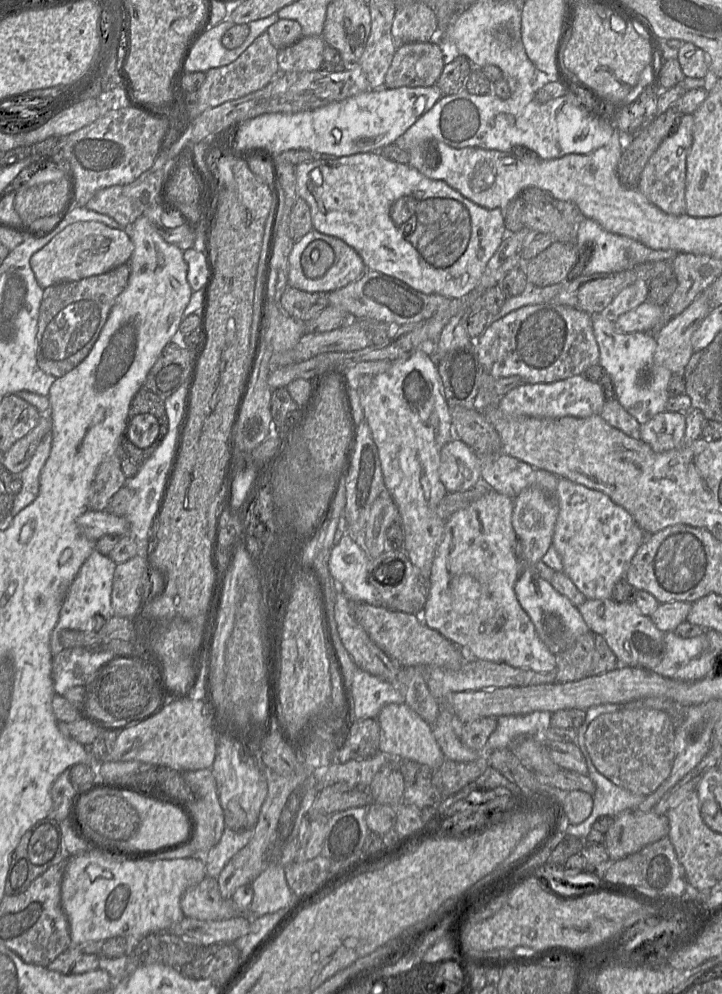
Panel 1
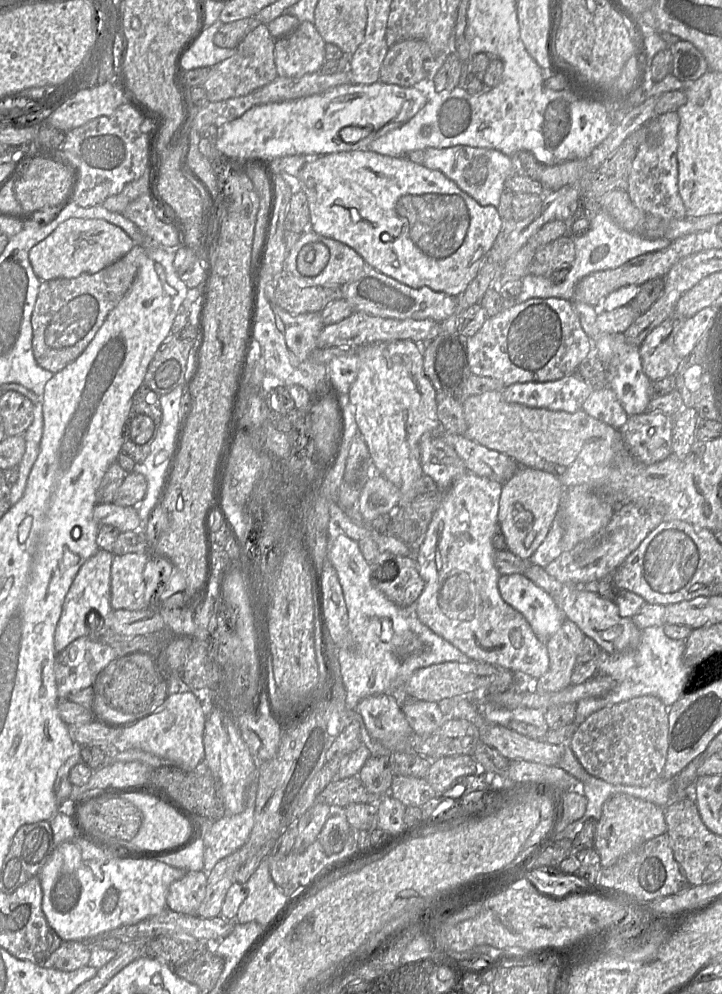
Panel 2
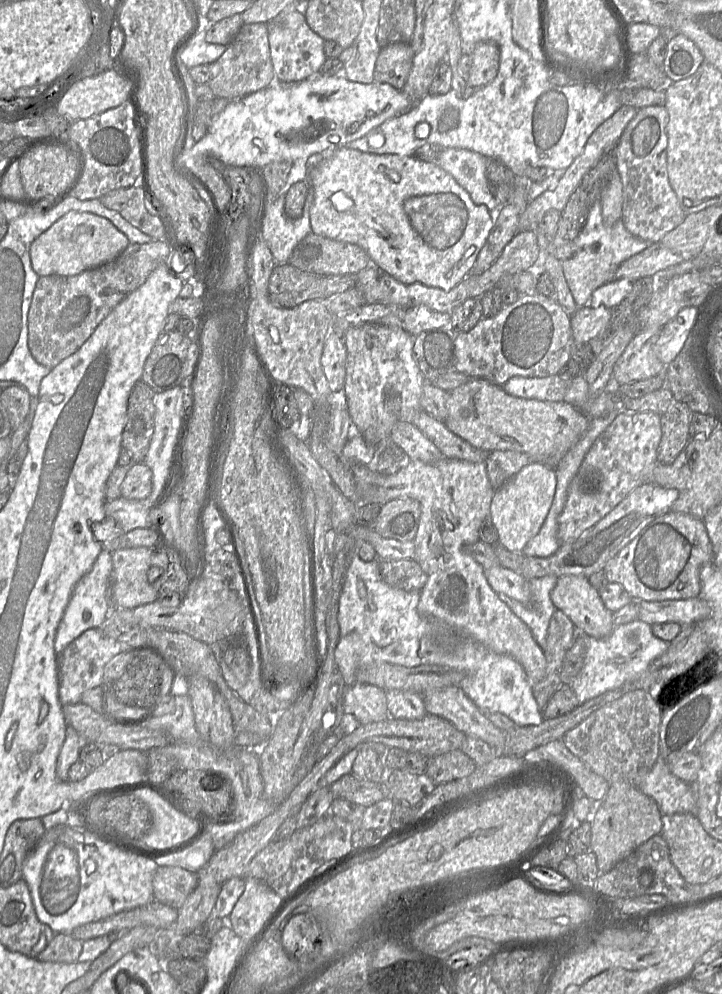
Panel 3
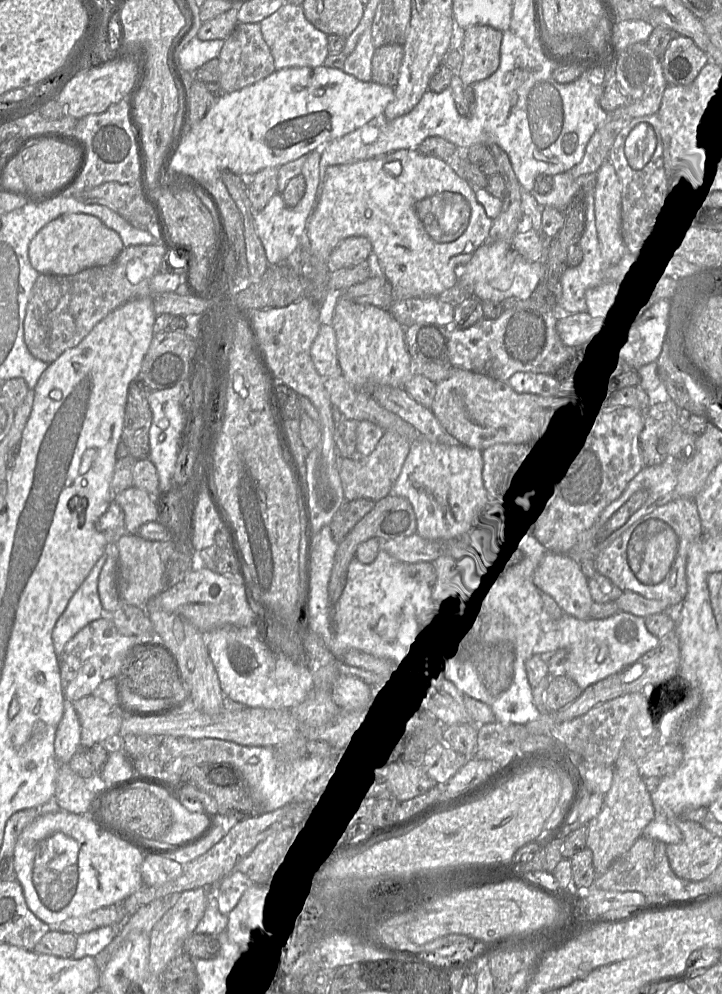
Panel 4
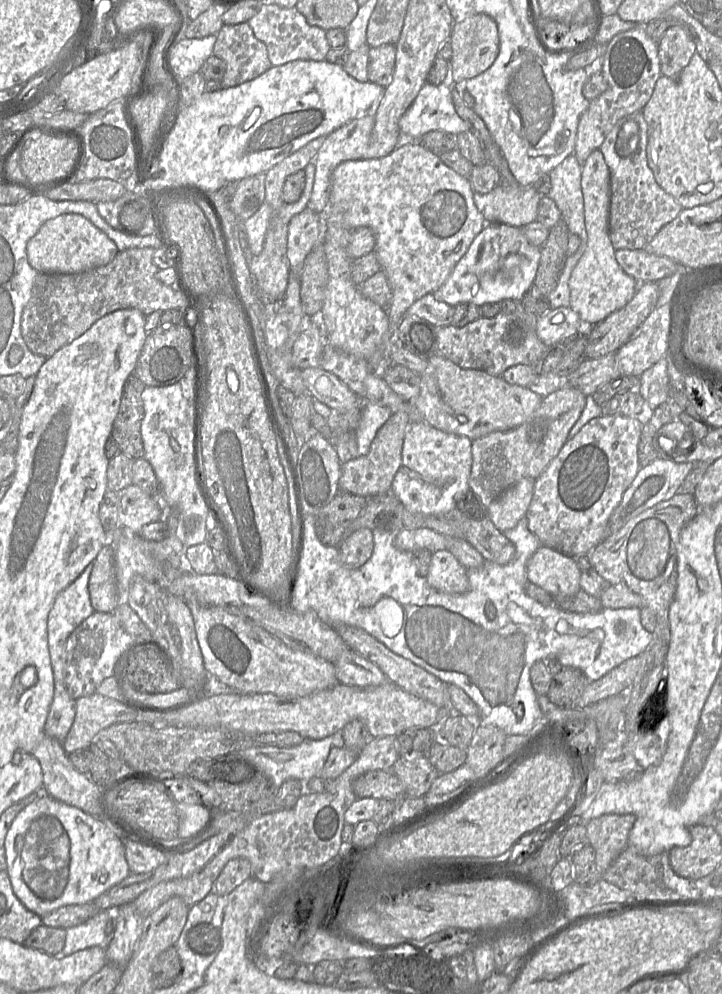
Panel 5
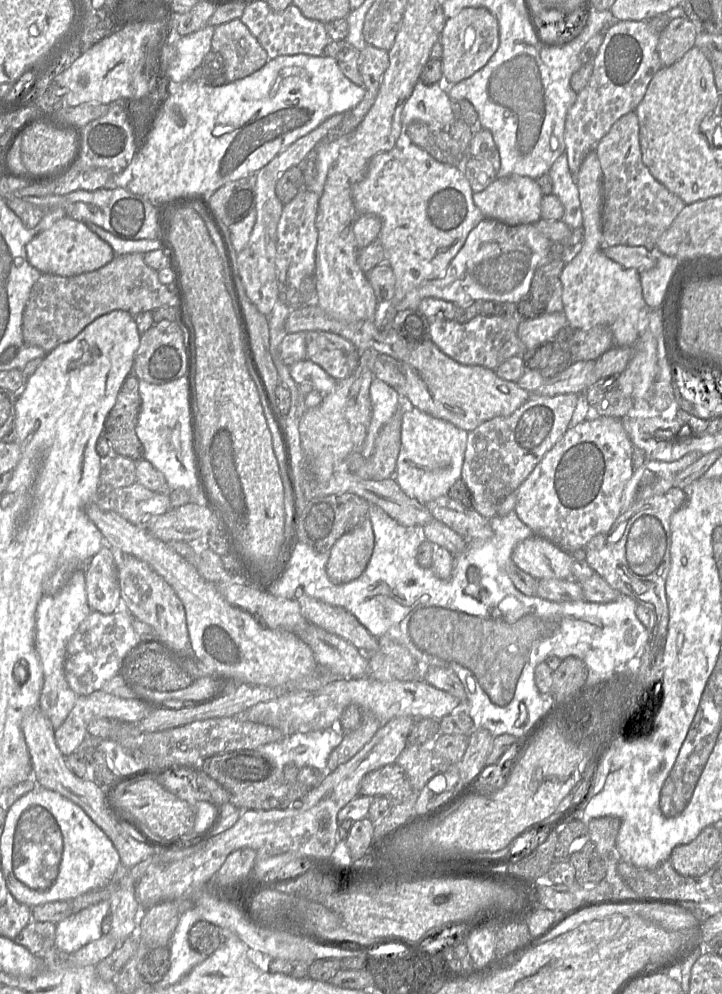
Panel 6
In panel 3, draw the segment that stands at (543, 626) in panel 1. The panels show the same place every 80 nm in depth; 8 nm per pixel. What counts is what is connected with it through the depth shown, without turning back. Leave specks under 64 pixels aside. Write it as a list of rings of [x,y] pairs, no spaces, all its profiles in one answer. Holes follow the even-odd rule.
[[[497,565],[485,569],[485,576],[488,584],[496,594],[506,595],[523,604],[530,602],[529,580],[521,574]]]

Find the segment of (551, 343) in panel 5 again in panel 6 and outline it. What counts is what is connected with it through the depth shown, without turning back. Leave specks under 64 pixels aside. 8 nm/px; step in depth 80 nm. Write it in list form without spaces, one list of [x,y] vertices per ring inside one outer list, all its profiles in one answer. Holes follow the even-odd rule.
[[[564,312],[544,313],[532,319],[521,319],[518,336],[528,350],[554,340],[557,333],[568,325]]]

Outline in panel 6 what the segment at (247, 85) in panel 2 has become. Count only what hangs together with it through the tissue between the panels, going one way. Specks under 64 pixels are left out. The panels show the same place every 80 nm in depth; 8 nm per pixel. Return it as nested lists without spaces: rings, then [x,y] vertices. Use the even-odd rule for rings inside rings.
[[[240,19],[216,26],[211,48],[222,55],[228,82],[251,75],[270,60],[265,49]]]

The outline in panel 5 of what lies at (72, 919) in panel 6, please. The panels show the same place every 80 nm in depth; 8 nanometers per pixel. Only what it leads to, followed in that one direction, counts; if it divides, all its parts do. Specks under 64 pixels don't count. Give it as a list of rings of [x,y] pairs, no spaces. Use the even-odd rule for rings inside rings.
[[[114,909],[100,910],[84,923],[66,929],[66,939],[60,956],[70,956],[80,950],[100,946],[107,948],[113,935],[106,935],[105,928],[114,916]]]

